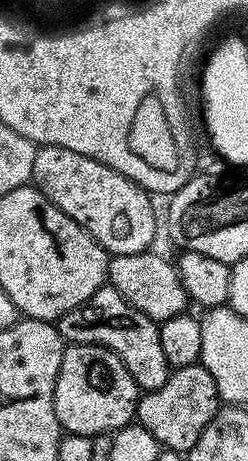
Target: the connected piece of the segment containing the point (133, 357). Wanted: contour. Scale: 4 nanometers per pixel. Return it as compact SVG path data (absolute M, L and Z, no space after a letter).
M102 285L85 303L80 303L66 315L56 320L66 344L86 343L105 347L127 365L131 377L142 392L157 391L167 381L170 365L163 357L163 344L159 341L158 320L144 315L131 305L114 287Z

